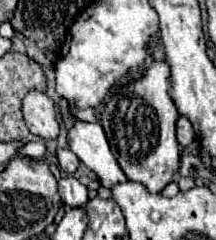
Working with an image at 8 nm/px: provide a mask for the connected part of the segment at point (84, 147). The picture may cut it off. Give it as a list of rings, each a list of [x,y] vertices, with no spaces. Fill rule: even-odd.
[[[76,121],[76,125],[68,131],[68,143],[76,157],[98,175],[98,181],[104,187],[114,187],[128,181],[110,151],[108,139],[100,123]]]

